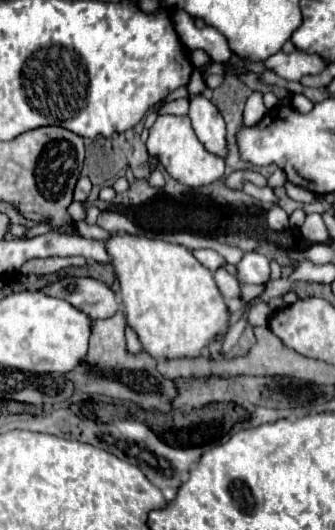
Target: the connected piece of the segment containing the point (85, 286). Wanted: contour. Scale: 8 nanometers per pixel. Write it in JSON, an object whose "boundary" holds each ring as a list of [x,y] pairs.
{"boundary":[[[65,277],[43,287],[41,291],[69,301],[89,319],[107,319],[119,309],[119,299],[111,287],[89,277]]]}

